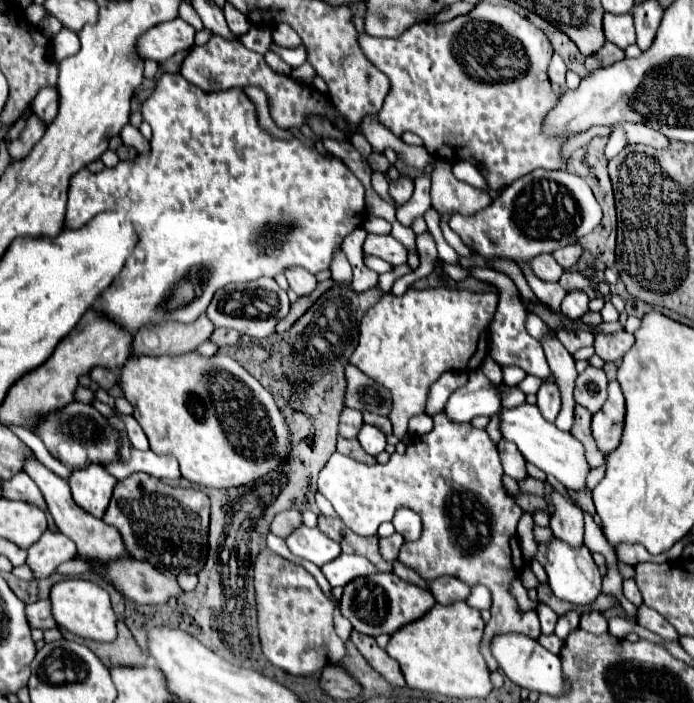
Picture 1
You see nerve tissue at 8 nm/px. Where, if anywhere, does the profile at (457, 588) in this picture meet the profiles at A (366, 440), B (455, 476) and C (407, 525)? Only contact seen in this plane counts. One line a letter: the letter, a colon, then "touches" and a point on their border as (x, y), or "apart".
A: apart
B: touches (451, 576)
C: apart

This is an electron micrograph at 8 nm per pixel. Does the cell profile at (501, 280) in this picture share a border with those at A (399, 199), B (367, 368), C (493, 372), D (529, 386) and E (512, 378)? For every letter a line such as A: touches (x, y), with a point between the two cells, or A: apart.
A: apart
B: touches (491, 323)
C: touches (495, 361)
D: touches (535, 376)
E: touches (517, 366)

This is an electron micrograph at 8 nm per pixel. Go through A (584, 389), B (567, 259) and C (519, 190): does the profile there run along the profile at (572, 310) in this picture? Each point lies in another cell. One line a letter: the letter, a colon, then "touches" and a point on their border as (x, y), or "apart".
A: apart
B: apart
C: touches (561, 302)

